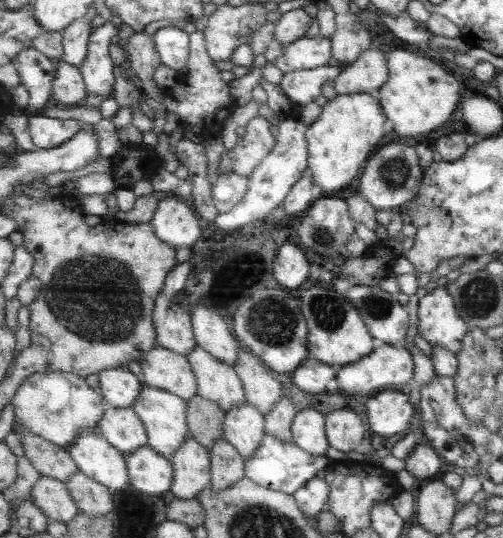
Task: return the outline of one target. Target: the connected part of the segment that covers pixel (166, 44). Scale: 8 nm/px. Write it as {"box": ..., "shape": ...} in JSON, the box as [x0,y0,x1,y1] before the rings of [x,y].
{"box":[153,25,190,71],"shape":[[[171,25],[162,27],[153,35],[156,49],[162,64],[181,71],[190,60],[190,34],[180,27]]]}

